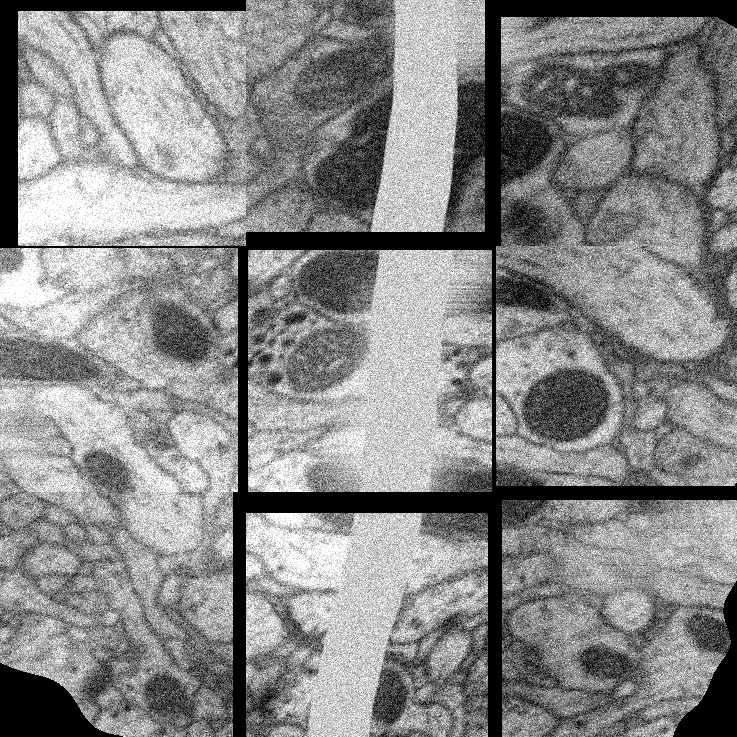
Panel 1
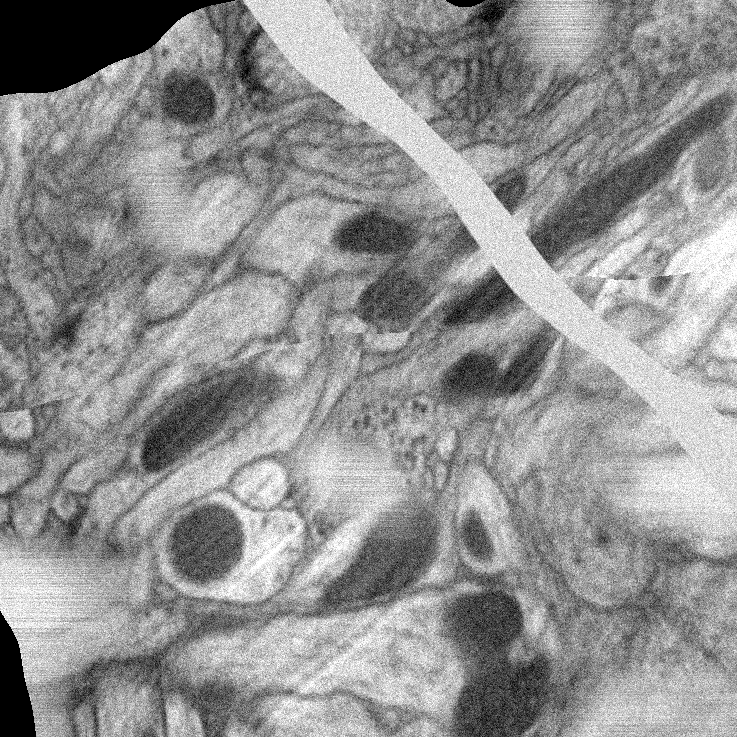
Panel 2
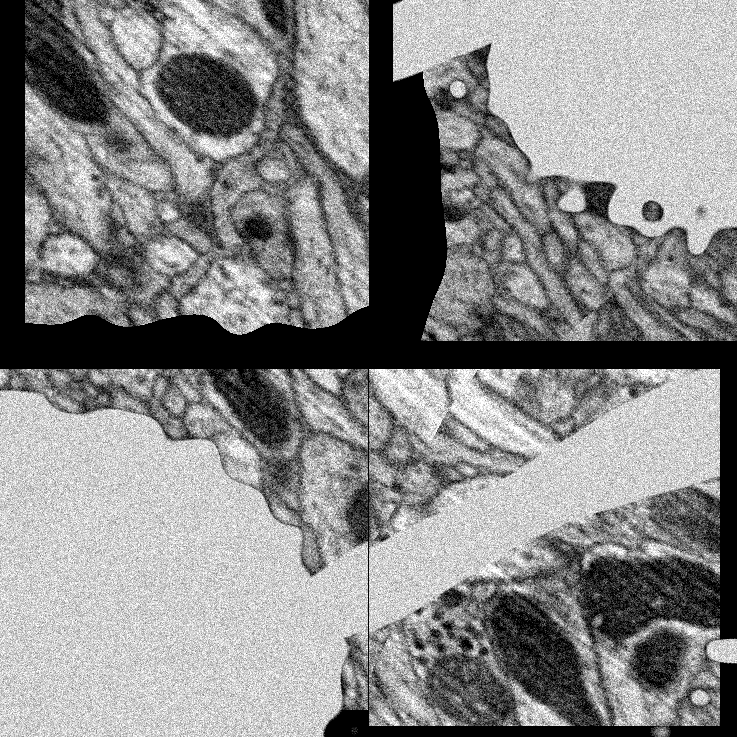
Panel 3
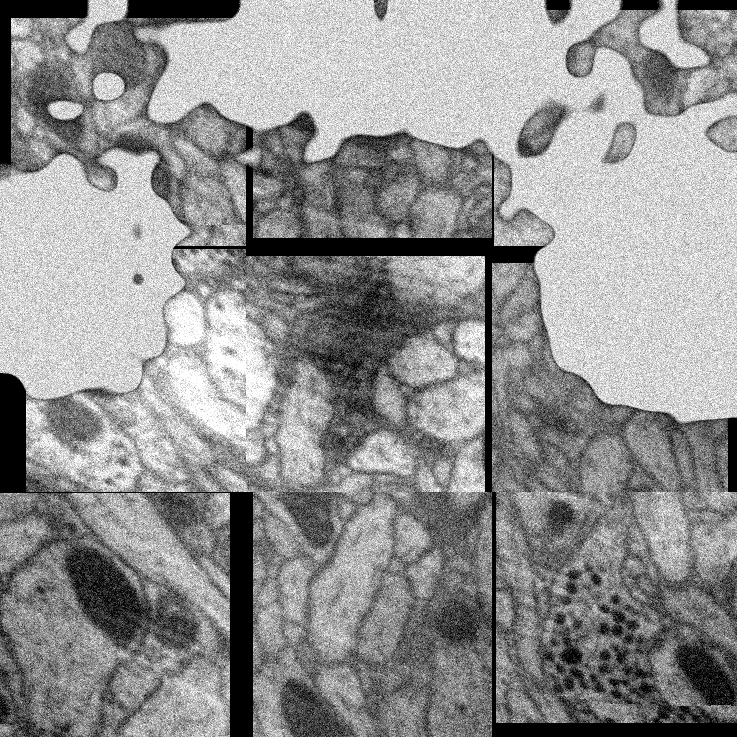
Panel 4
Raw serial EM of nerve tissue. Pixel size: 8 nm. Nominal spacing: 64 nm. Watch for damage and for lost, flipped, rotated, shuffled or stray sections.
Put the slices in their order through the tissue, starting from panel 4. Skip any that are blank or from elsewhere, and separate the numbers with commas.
4, 2, 1, 3

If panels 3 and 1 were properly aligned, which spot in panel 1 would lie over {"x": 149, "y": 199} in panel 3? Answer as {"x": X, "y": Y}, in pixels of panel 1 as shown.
{"x": 620, "y": 525}

